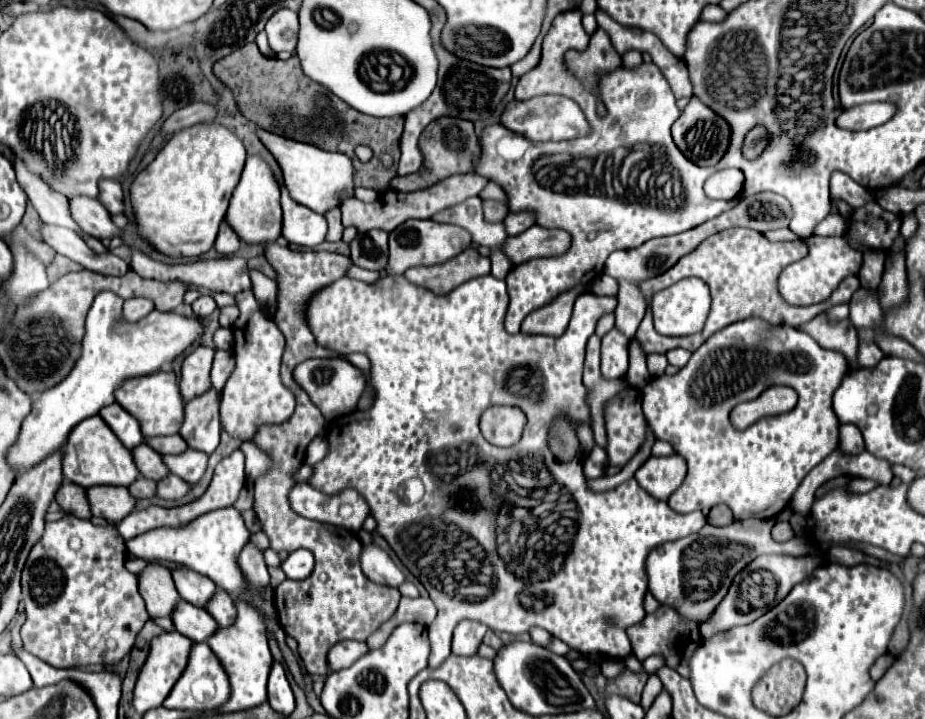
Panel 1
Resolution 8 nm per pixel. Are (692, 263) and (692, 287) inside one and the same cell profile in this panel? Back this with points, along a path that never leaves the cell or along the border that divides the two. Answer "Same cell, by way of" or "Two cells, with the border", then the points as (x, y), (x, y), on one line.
Two cells, with the border (711, 308), (712, 296), (710, 287), (699, 277), (683, 278), (681, 281), (665, 289)

